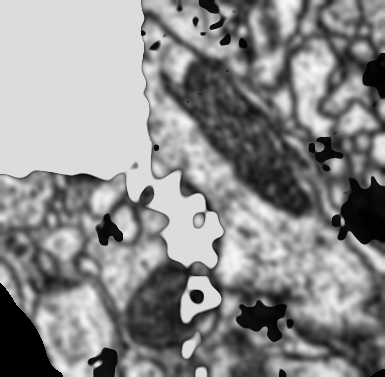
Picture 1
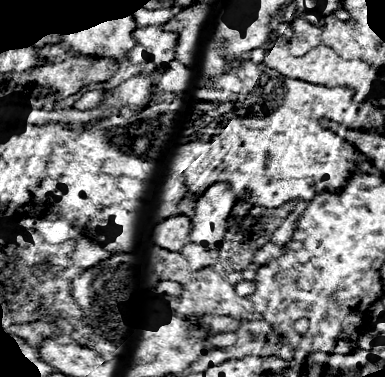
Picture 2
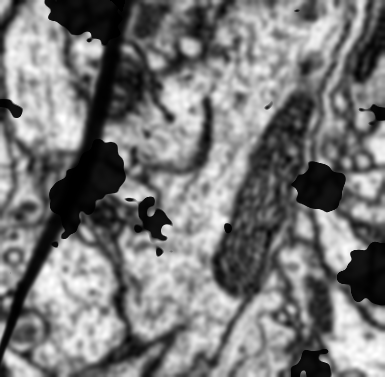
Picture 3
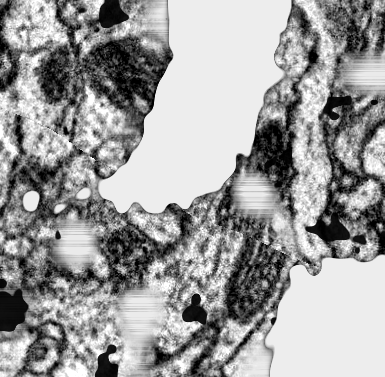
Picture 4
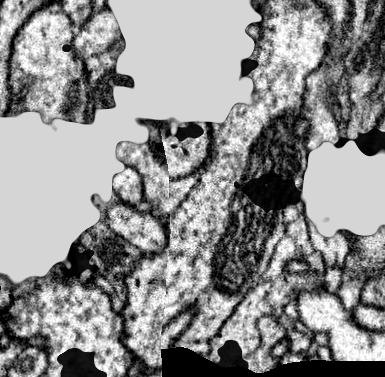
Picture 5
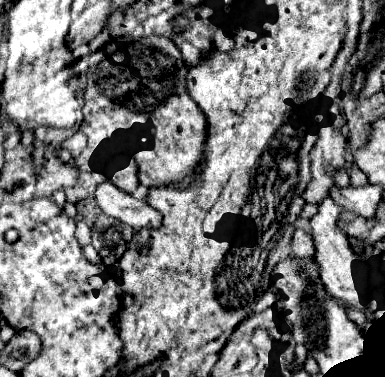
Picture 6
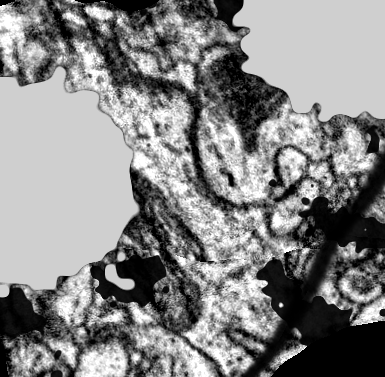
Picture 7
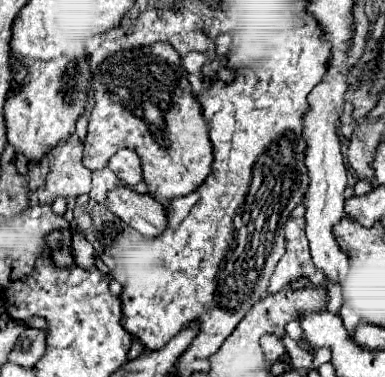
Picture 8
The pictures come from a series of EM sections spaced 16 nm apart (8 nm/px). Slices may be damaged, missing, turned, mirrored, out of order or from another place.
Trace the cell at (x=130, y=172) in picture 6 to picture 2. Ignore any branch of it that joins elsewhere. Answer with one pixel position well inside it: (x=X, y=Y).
(x=170, y=233)

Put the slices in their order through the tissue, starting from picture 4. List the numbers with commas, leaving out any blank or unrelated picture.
4, 8, 5, 7, 2, 1, 3, 6

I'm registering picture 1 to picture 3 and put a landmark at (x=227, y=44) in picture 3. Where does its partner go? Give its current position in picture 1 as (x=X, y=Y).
(x=293, y=302)

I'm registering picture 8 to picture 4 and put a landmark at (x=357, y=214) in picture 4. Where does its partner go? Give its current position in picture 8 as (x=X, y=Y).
(x=371, y=223)

